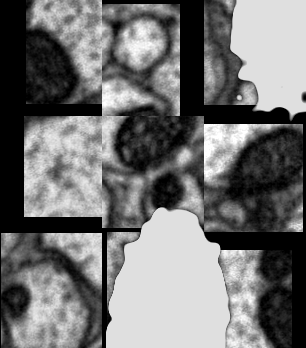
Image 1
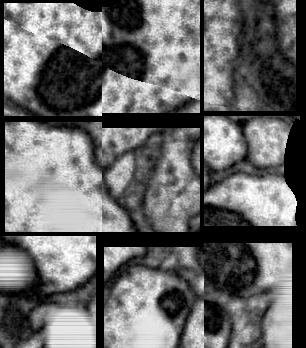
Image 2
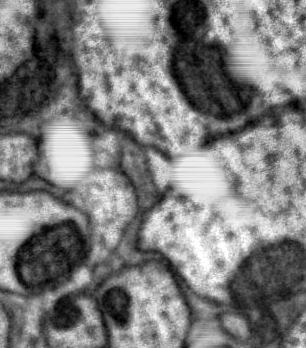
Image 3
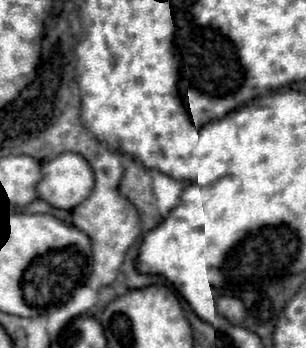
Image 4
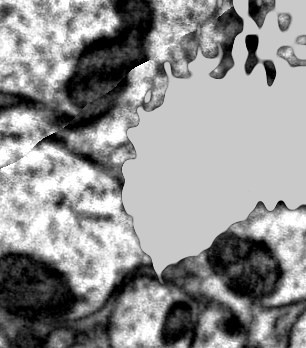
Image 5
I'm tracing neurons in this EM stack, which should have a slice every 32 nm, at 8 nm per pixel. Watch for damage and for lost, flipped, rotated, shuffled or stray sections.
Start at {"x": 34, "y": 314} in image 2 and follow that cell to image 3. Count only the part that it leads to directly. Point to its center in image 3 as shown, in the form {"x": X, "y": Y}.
{"x": 237, "y": 325}

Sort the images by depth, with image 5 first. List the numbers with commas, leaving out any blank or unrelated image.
5, 4, 3, 1, 2

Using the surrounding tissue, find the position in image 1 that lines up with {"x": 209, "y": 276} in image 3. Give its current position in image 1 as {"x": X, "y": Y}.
{"x": 206, "y": 167}

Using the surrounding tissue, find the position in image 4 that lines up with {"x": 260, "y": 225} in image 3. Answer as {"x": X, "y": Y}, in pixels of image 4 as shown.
{"x": 256, "y": 204}

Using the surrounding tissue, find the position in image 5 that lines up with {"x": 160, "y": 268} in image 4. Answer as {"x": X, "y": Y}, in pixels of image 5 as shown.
{"x": 138, "y": 255}

